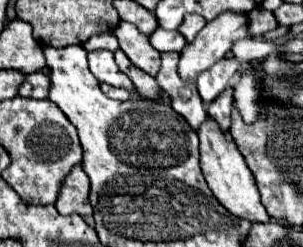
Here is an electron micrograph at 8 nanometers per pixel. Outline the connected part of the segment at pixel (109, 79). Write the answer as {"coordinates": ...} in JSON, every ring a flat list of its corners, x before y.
{"coordinates":[[92,51,92,53,88,53,88,63,90,63,90,71,94,73,94,77,100,83,108,83,108,85,126,89,132,95,132,99,144,99,138,93,138,89,132,85,132,81,128,79,128,75,124,75,116,67,112,51]]}

